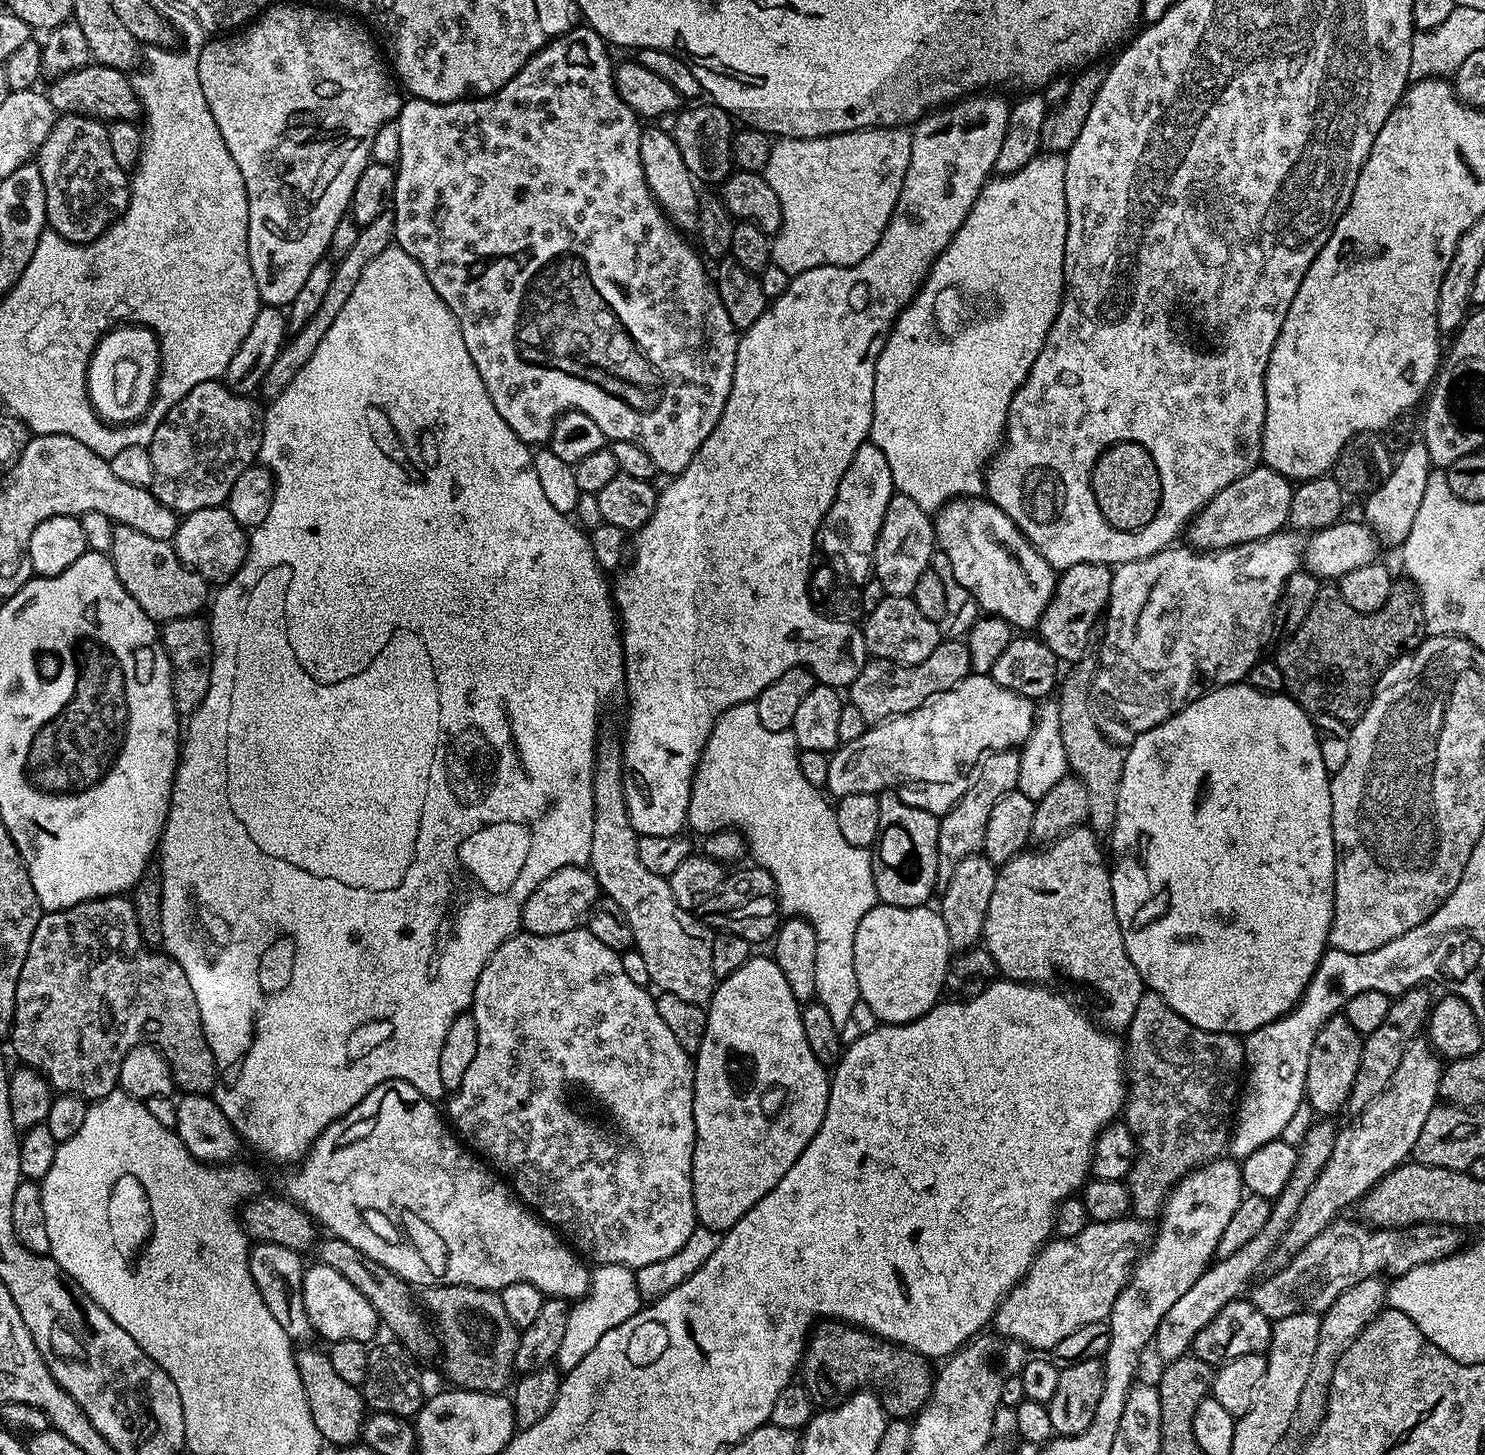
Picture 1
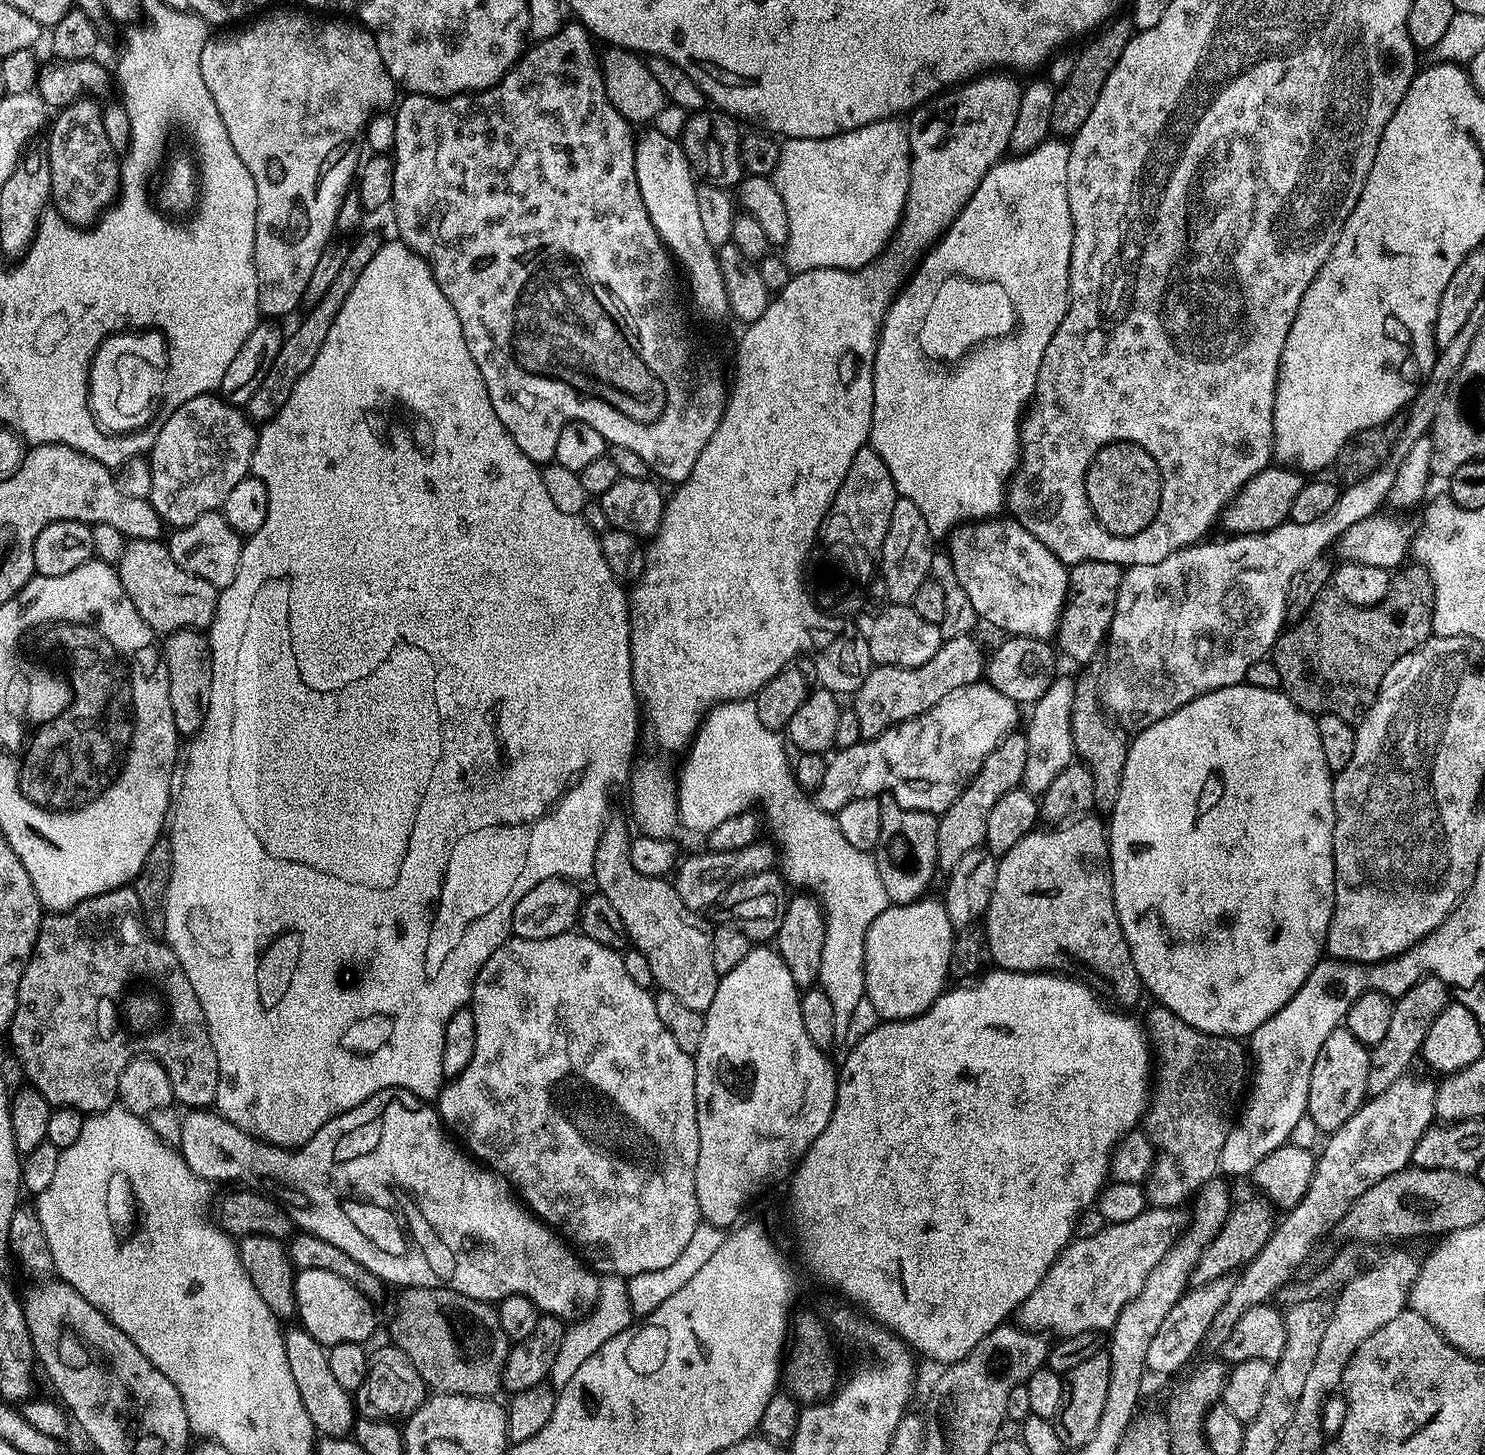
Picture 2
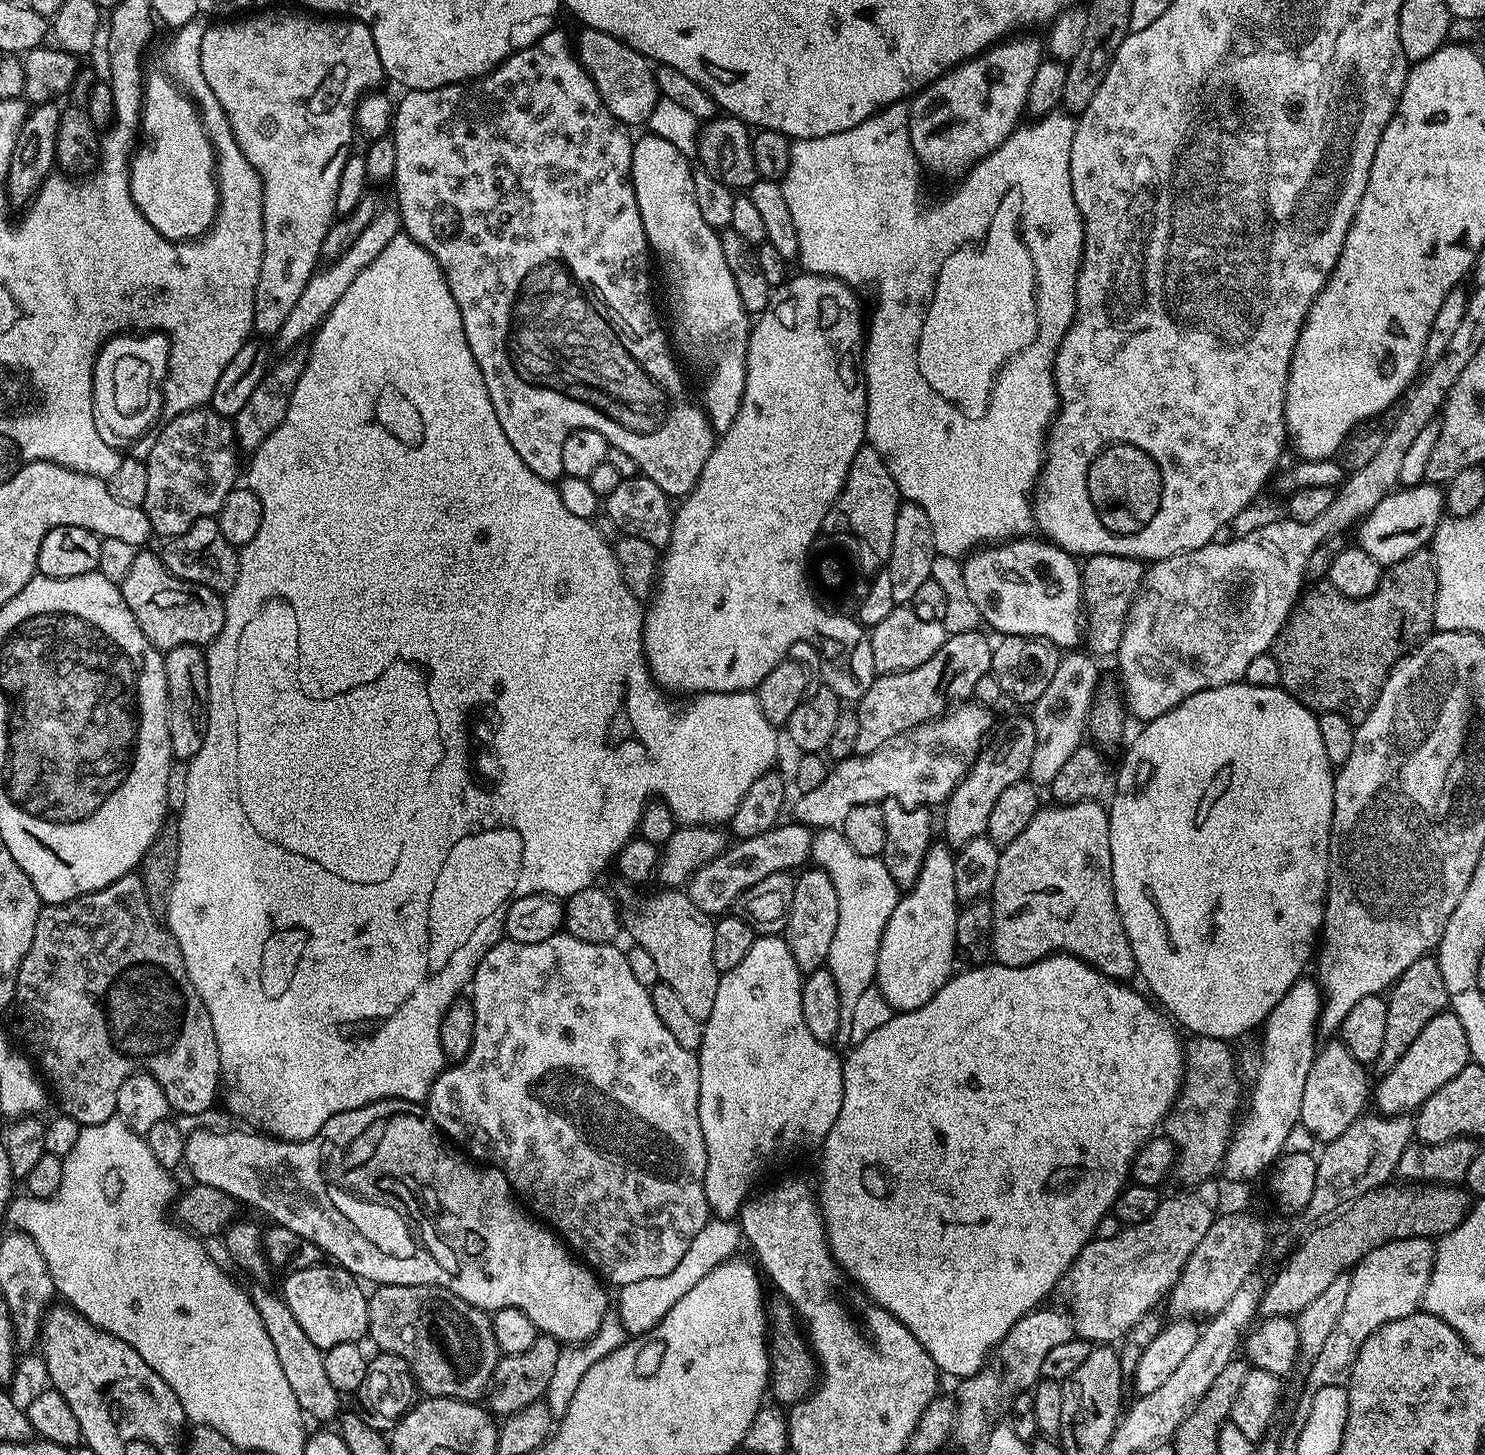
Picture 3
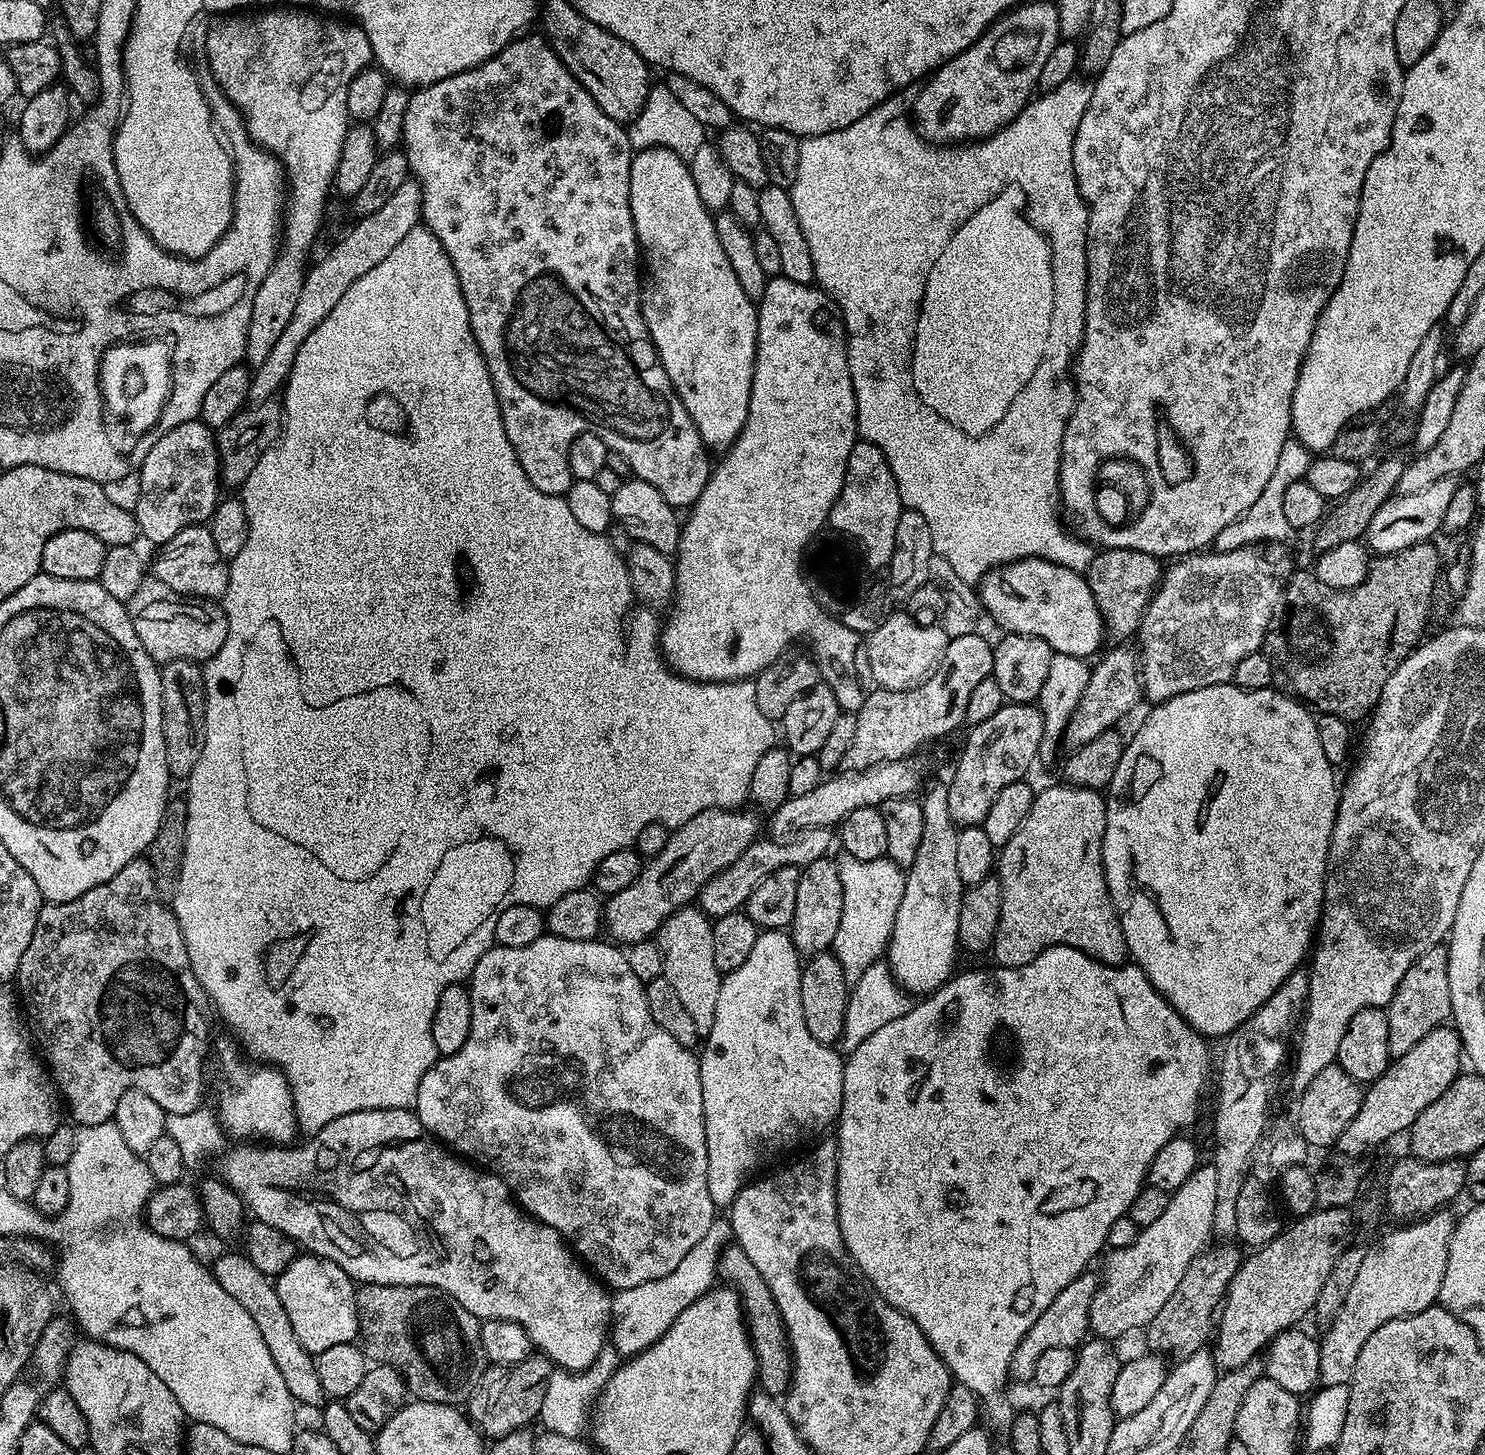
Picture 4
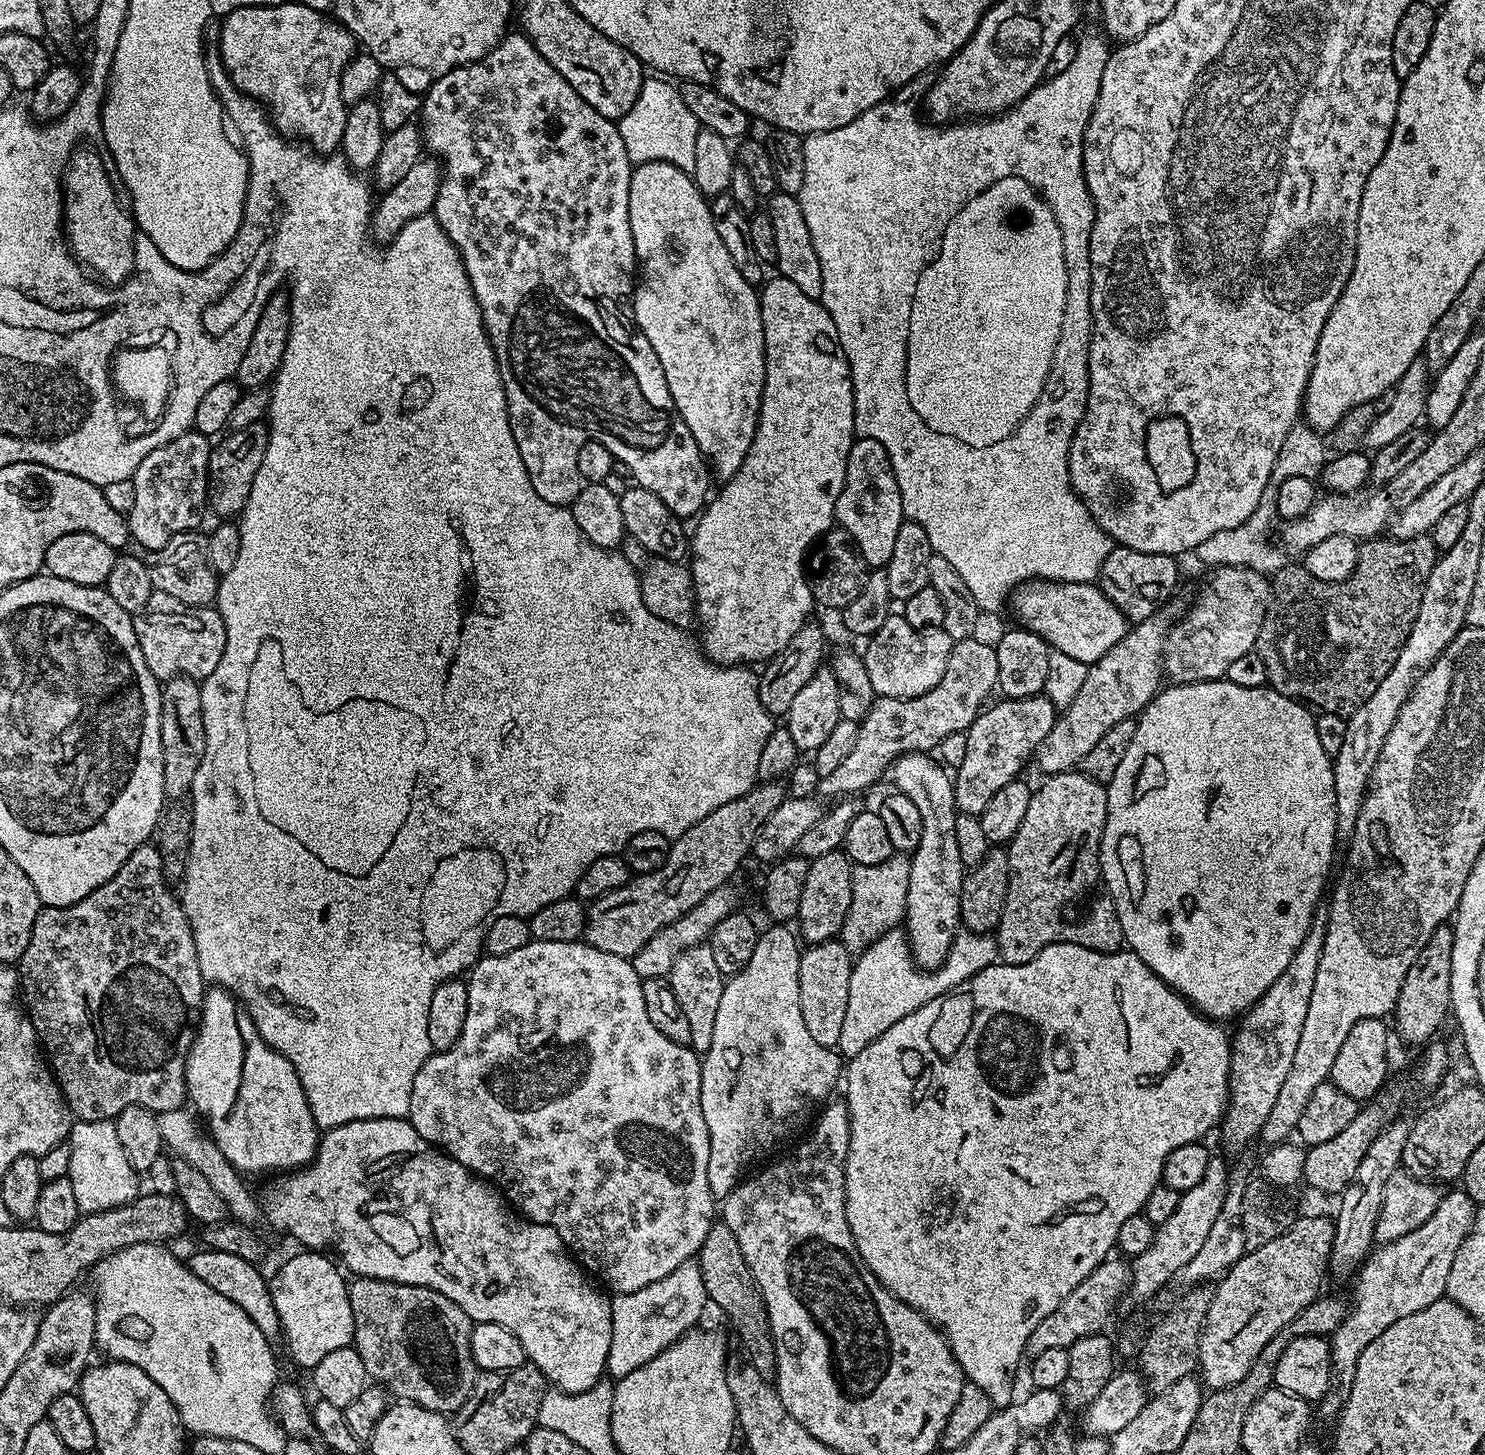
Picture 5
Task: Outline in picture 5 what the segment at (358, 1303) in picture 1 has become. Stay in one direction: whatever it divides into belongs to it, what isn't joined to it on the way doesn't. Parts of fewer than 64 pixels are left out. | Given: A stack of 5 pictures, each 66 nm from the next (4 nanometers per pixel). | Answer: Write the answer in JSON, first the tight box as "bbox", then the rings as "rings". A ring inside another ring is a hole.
{"bbox":[270,1250,354,1370],"rings":[[[300,1250],[297,1256],[290,1257],[273,1276],[270,1276],[272,1301],[274,1310],[278,1310],[282,1341],[284,1340],[285,1346],[288,1347],[293,1362],[304,1370],[311,1370],[318,1362],[322,1362],[322,1358],[326,1358],[326,1354],[349,1347],[354,1338],[354,1314],[350,1310],[348,1297],[349,1281],[344,1280],[345,1273],[338,1267],[337,1261],[327,1258],[332,1259],[320,1250]]]}

